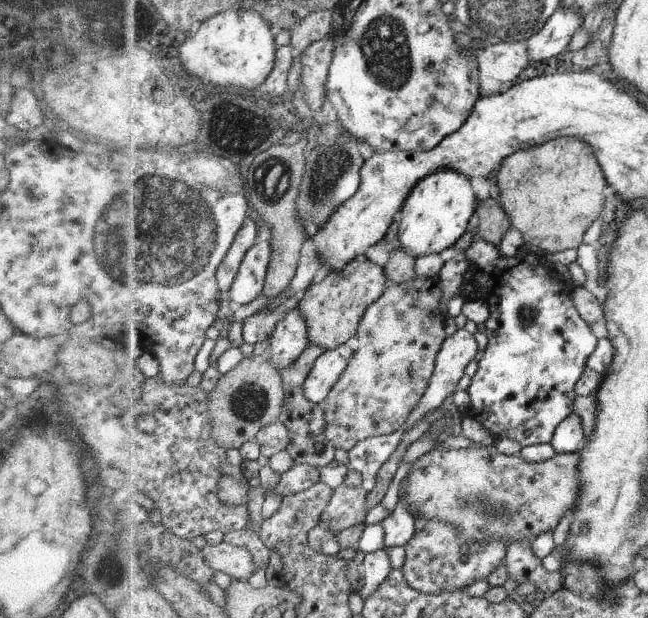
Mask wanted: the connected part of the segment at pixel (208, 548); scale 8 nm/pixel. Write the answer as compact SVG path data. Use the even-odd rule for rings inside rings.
M208 542L202 551L211 568L228 574L233 580L248 580L258 572L254 566L254 554L248 548L228 542L217 545Z

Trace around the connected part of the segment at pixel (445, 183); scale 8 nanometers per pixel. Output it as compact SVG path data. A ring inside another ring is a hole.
M444 168L426 176L410 192L400 212L398 240L402 249L414 258L429 254L439 254L466 232L468 220L476 210L476 198L470 188L470 180L464 173Z

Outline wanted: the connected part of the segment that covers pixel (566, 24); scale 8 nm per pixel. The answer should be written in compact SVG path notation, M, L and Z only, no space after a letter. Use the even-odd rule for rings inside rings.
M561 8L557 9L557 12L554 12L553 17L545 24L537 35L532 36L530 39L525 41L526 48L528 48L528 58L530 62L541 62L553 56L558 56L558 54L564 52L568 49L568 45L571 42L572 36L582 28L584 23L584 16L576 14L576 10L570 10L570 8Z

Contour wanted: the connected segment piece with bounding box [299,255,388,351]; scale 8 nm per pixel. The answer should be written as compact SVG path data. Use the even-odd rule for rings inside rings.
M361 255L357 260L350 262L342 272L332 271L322 282L312 284L307 293L302 295L299 307L310 326L311 344L330 351L358 337L358 326L364 314L386 290L386 278L388 276L384 268L376 266Z

